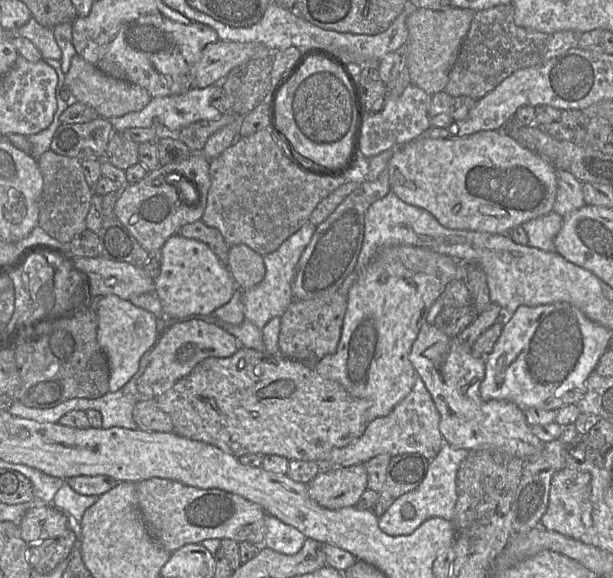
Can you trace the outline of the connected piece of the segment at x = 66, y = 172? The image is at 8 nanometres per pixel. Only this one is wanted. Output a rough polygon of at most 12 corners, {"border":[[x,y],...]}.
{"border":[[51,149],[38,226],[68,244],[86,228],[93,190],[80,160]]}

